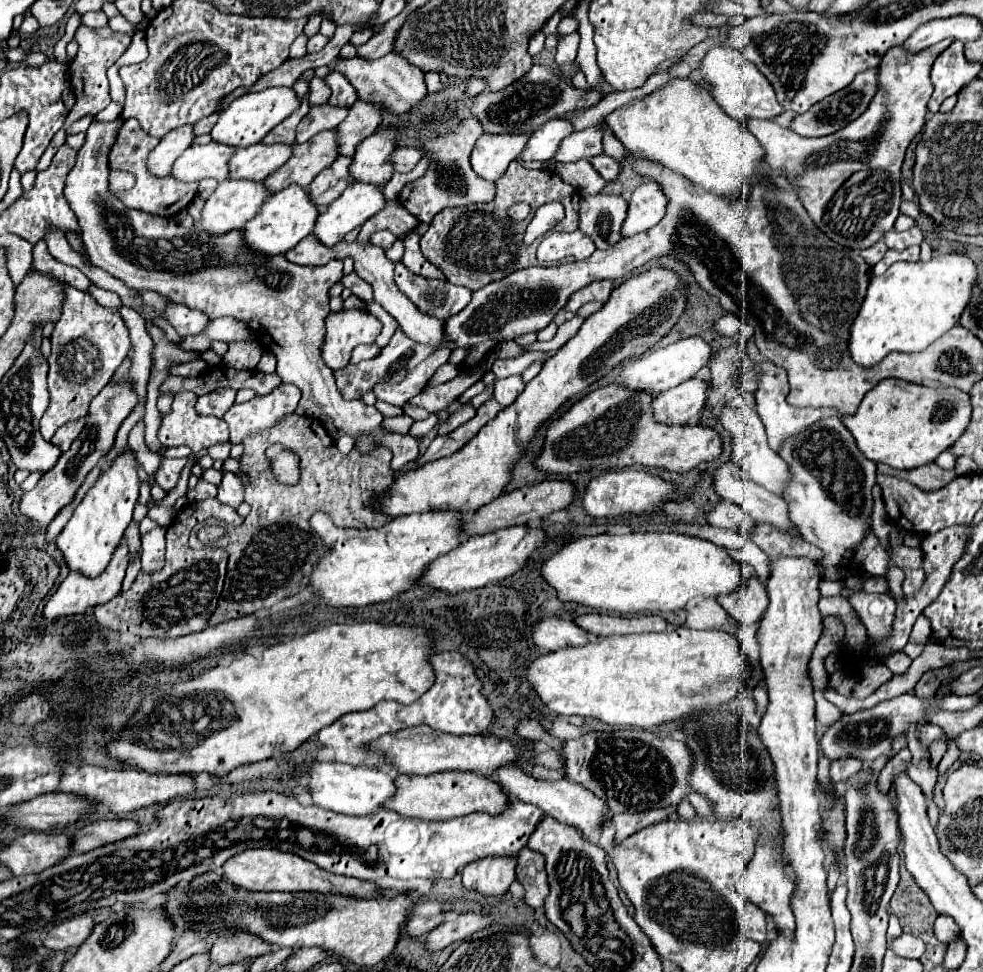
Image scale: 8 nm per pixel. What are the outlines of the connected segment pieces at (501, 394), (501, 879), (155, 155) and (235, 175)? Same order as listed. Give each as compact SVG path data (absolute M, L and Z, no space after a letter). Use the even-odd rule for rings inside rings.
M511 375L511 377L507 377L507 379L499 379L497 383L495 383L495 399L503 405L503 407L507 407L507 405L511 405L515 399L517 399L517 395L521 393L521 389L525 387L525 383L521 381L521 375Z
M483 857L463 869L463 885L483 895L503 895L515 881L517 857Z
M185 125L181 129L173 129L173 133L167 133L167 137L163 137L159 141L159 145L147 157L149 173L153 177L169 175L173 161L191 145L193 139L195 139L195 135L193 135L191 125Z
M251 145L249 149L237 149L229 159L229 179L263 181L275 169L279 169L291 153L287 145Z

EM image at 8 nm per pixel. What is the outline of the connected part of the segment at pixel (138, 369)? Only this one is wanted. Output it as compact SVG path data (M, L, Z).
M121 307L119 309L129 333L131 333L131 369L129 375L133 377L135 385L137 385L137 393L139 399L143 399L147 395L147 381L151 375L151 349L153 349L153 341L151 335L145 329L145 321L143 317L139 317L137 311L129 309L129 307Z

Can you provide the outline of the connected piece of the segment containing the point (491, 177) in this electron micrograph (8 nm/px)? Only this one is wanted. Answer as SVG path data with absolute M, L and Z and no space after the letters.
M483 135L479 137L471 151L473 171L487 181L497 181L505 173L507 165L513 159L517 159L527 139L529 139L527 135Z

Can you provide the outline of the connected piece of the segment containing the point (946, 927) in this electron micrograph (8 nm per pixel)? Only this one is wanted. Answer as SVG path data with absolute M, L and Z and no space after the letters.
M939 915L935 921L935 937L943 943L949 943L959 937L959 925L949 915Z

